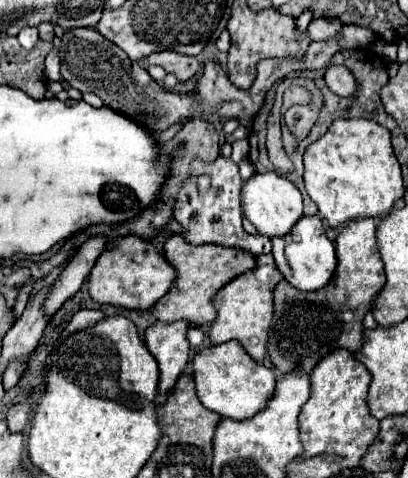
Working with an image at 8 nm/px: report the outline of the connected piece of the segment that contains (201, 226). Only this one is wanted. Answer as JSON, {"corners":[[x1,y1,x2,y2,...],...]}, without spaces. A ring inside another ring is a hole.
{"corners":[[218,156,214,162,204,160,192,160,192,168,182,182,178,196,172,202,172,218,182,226,182,234,190,244,220,244,220,246,232,246,242,248,246,252,252,252,254,256,268,254,270,252,270,238,268,236,250,236,242,228,242,210,240,210,240,188,242,180,238,174,238,166,224,156],[206,174,210,176,212,184,202,194,198,190,198,178]]}

